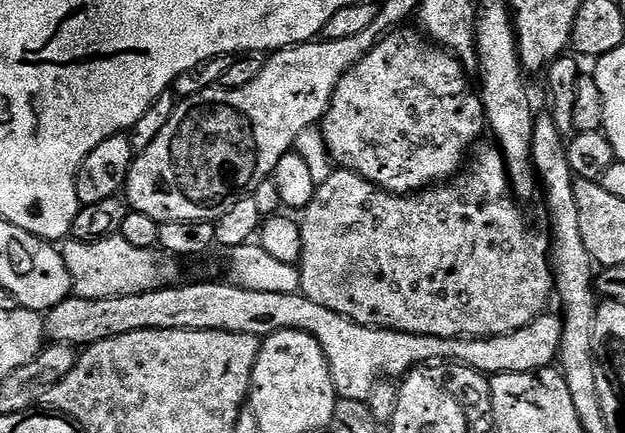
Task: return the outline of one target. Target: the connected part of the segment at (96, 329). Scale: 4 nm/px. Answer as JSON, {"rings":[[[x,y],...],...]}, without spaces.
{"rings":[[[195,281],[192,285],[172,283],[161,289],[145,291],[141,295],[117,295],[109,299],[85,299],[74,295],[66,297],[57,307],[45,314],[45,333],[52,342],[76,347],[96,345],[105,339],[113,339],[117,335],[129,335],[129,331],[177,331],[192,329],[193,331],[233,331],[237,335],[253,335],[265,338],[270,333],[282,329],[292,329],[309,334],[325,351],[325,359],[329,363],[329,371],[333,375],[333,387],[336,398],[365,401],[371,397],[373,387],[383,379],[402,379],[413,369],[432,363],[458,363],[475,369],[484,375],[496,373],[535,373],[539,369],[549,369],[556,364],[563,335],[562,316],[553,315],[548,311],[541,314],[533,323],[521,327],[521,331],[513,331],[496,337],[434,337],[433,335],[417,335],[396,329],[375,329],[372,325],[362,325],[356,321],[345,319],[345,315],[337,315],[337,311],[329,311],[329,307],[321,307],[321,303],[313,303],[301,291],[289,295],[277,295],[274,291],[249,291],[245,287],[223,281]]]}

